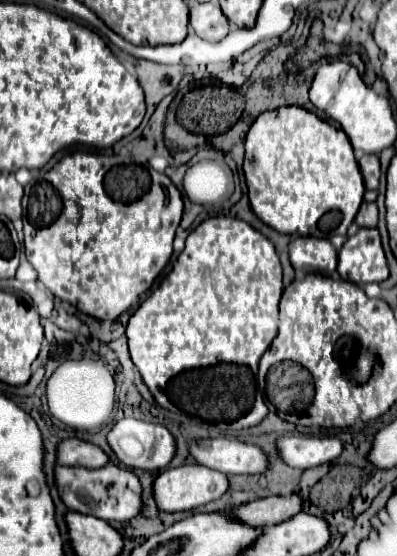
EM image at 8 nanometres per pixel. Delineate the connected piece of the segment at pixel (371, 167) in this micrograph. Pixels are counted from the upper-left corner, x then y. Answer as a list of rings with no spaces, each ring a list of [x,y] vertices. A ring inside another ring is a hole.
[[[364,155],[360,161],[360,171],[364,175],[366,189],[376,189],[380,181],[380,159],[378,155]]]

